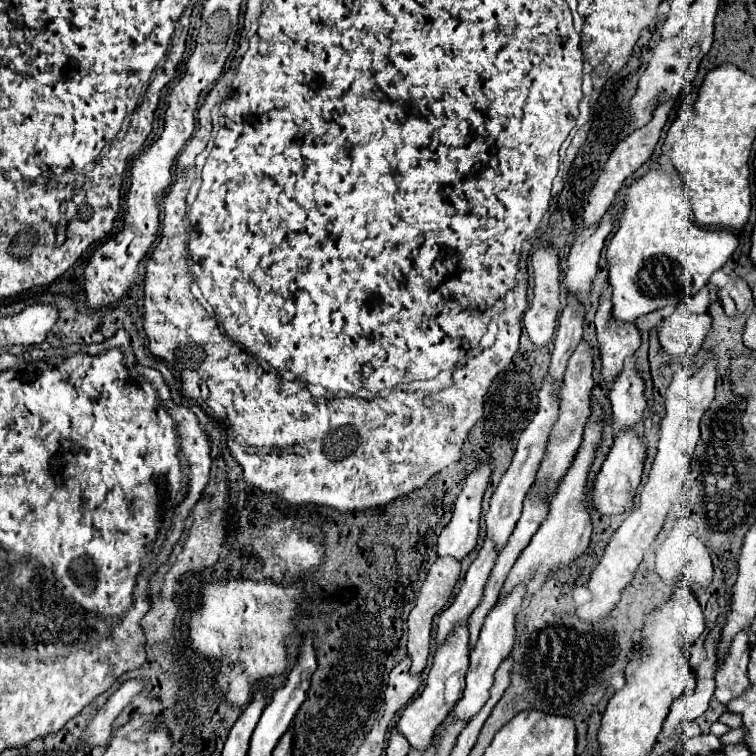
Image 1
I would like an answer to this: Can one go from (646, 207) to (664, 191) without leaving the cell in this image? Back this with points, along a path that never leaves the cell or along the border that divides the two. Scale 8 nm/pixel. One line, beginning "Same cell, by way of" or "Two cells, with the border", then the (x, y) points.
Same cell, by way of (656, 201)

